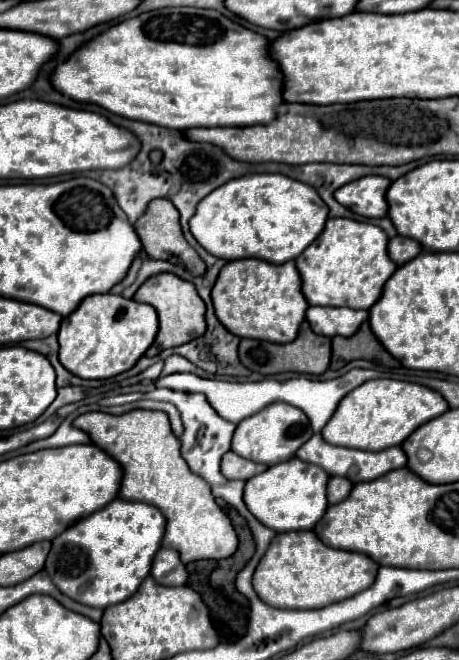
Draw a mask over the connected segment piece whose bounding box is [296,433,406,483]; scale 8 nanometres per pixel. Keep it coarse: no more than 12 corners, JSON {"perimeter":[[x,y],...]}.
{"perimeter":[[314,433],[298,459],[352,483],[406,465],[400,447],[336,447]]}

